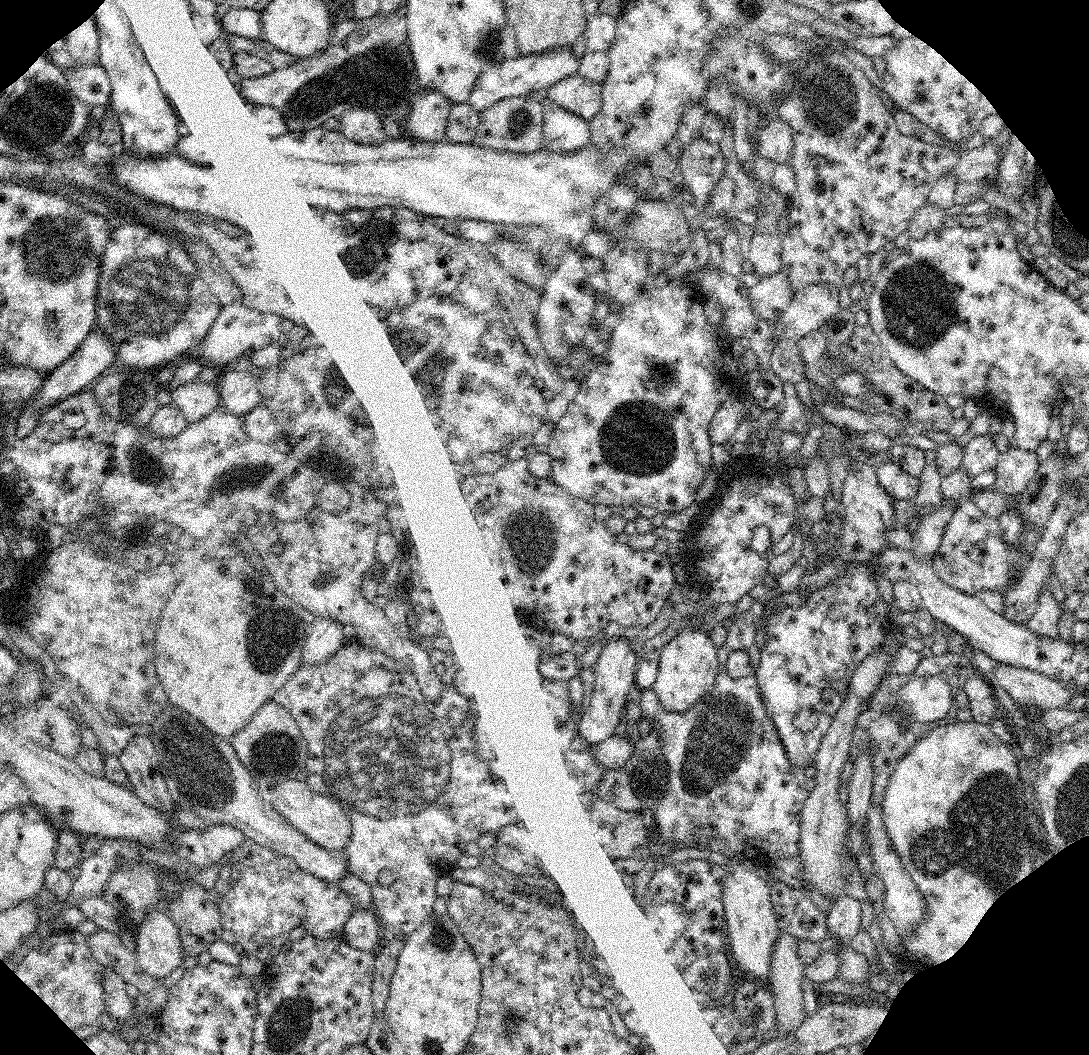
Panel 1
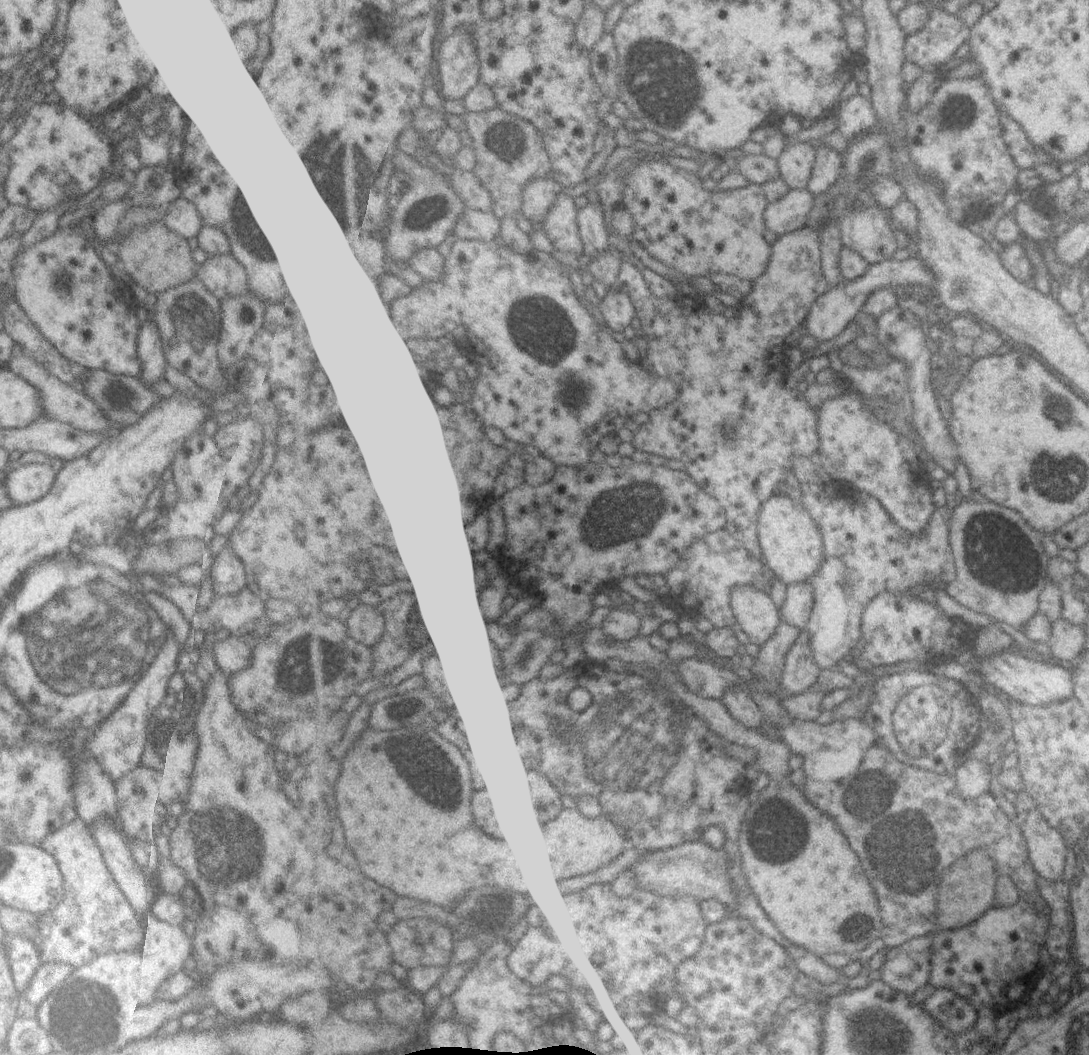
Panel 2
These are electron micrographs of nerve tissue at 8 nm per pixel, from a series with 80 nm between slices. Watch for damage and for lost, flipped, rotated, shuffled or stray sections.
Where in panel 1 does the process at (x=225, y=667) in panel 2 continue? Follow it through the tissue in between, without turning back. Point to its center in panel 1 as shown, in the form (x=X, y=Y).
(x=195, y=399)

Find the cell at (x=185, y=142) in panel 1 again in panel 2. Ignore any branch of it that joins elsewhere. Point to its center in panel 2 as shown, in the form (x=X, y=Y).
(x=30, y=482)

